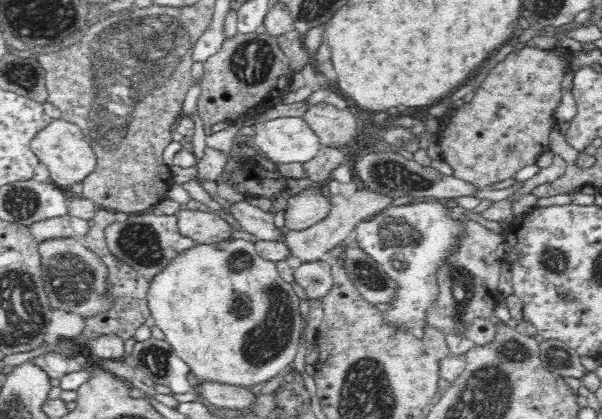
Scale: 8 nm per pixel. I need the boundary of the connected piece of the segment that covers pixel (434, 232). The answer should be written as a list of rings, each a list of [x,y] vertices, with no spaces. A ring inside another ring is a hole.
[[[429,197],[429,202],[397,202],[397,206],[389,206],[371,220],[357,224],[358,244],[396,282],[396,291],[386,302],[387,308],[378,314],[386,326],[417,338],[424,335],[428,328],[427,310],[439,298],[437,272],[455,250],[461,250],[469,236],[467,225],[465,218],[457,218],[457,205],[453,201],[433,202],[433,197]]]

